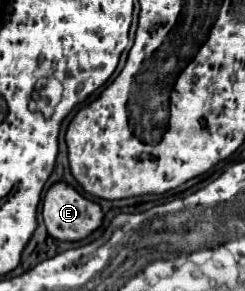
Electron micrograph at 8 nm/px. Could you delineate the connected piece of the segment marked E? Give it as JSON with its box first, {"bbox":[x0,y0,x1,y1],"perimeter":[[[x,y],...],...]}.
{"bbox":[43,181,103,241],"perimeter":[[[65,181],[53,183],[43,199],[43,221],[51,237],[81,241],[101,225],[103,211]]]}

